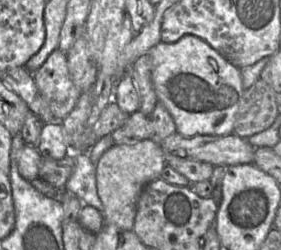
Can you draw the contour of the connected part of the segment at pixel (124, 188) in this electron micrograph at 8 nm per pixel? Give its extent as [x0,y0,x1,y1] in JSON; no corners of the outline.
[95,139,165,230]

